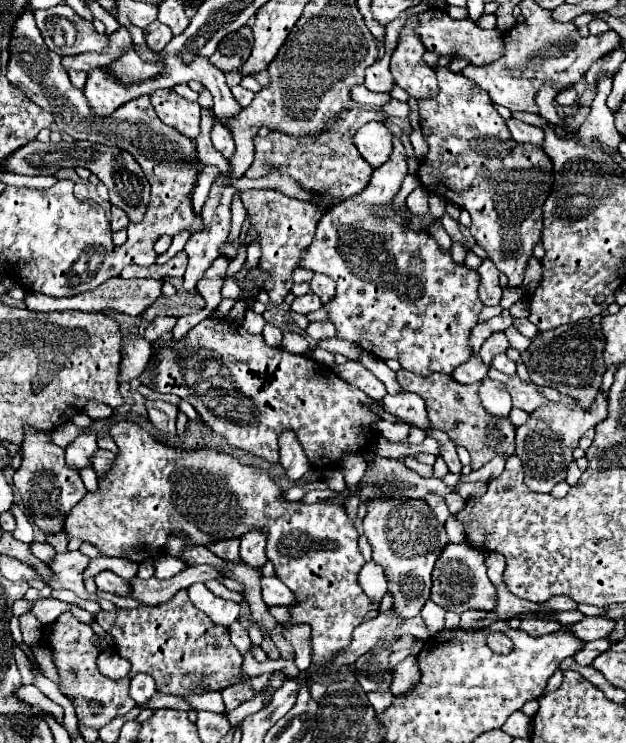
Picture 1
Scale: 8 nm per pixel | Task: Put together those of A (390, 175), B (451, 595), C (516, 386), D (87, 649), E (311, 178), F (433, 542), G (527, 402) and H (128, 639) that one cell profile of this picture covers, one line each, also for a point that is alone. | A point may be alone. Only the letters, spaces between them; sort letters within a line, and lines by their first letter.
A
B
C G
D
E
F
H

